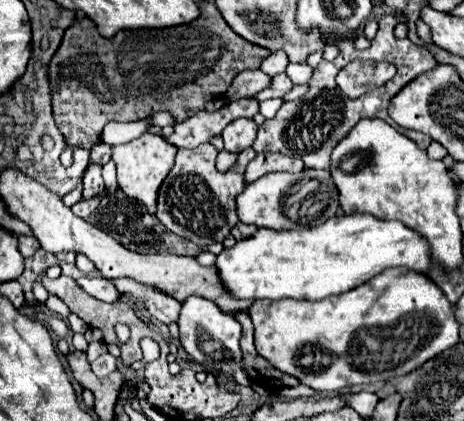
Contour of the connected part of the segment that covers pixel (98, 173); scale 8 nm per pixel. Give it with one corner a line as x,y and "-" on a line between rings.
90,163
86,173
84,173
84,199
90,199
90,197
94,197
102,191
104,191
102,165
100,163

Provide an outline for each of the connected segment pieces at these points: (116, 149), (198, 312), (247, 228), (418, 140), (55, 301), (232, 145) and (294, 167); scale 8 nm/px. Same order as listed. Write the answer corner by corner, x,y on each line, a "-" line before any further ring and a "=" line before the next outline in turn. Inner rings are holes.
144,133
144,135
140,135
138,139
134,139
130,143
112,145
112,161
116,163
116,169
118,169
118,185
120,185
120,189
128,197
134,197
134,199
142,201
146,205
146,209
150,213
154,213
156,211
158,187
162,185
164,177
172,169
174,155
176,155
176,147
168,145
168,141
164,137
154,135
154,133
=
188,297
182,303
178,327
180,327
180,343
194,361
198,361
202,365
210,365
218,371
222,365
220,373
232,371
236,383
246,385
246,387
252,385
248,373
242,369
242,353
240,353
242,329
240,329
240,323
232,315
222,313
218,309
218,305
214,305
212,301
204,299
204,297
-
224,365
228,365
228,369
224,369
=
238,223
238,225
234,225
234,229
232,229
232,235
236,237
236,239
246,239
246,237
250,237
250,235
254,235
256,233
256,225
246,225
246,223
=
404,129
402,133
404,133
406,137
410,137
410,139
412,139
412,141
414,141
414,143
420,147
420,149
426,149
426,147
430,145
430,141
432,141
428,135
422,135
422,133
412,131
412,129
=
49,295
45,304
49,310
58,313
63,318
67,318
70,313
70,310
67,305
54,295
=
236,119
222,131
224,149
232,153
240,153
242,149
254,143
256,133
258,133
258,125
252,119
=
258,153
256,159
252,163
248,163
246,167
246,183
252,183
256,179
260,179
266,173
272,171
290,171
290,173
300,173
304,169
304,161
296,159
296,157
288,157
282,153

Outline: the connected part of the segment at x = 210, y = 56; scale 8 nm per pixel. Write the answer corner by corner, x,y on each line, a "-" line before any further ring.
214,1
198,3
200,15
192,23
168,27
168,29
124,29
114,37
102,37
96,25
86,17
78,15
70,29
66,29
58,51
48,63
48,83
52,89
52,111
58,129
64,133
66,141
92,149
100,143
102,127
108,121
138,121
156,111
170,111
176,123
204,109
204,101
222,97
232,79
246,69
258,69
262,59
270,55
268,49
252,45
240,39
228,23
222,19

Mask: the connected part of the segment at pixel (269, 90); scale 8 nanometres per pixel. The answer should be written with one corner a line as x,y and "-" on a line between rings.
278,73
278,75
272,77
270,87
266,87
264,91
260,91
260,93
256,95
256,99
258,99
258,101
264,101
264,99
274,99
274,97
284,97
292,87
294,87
292,79
290,79
286,73

